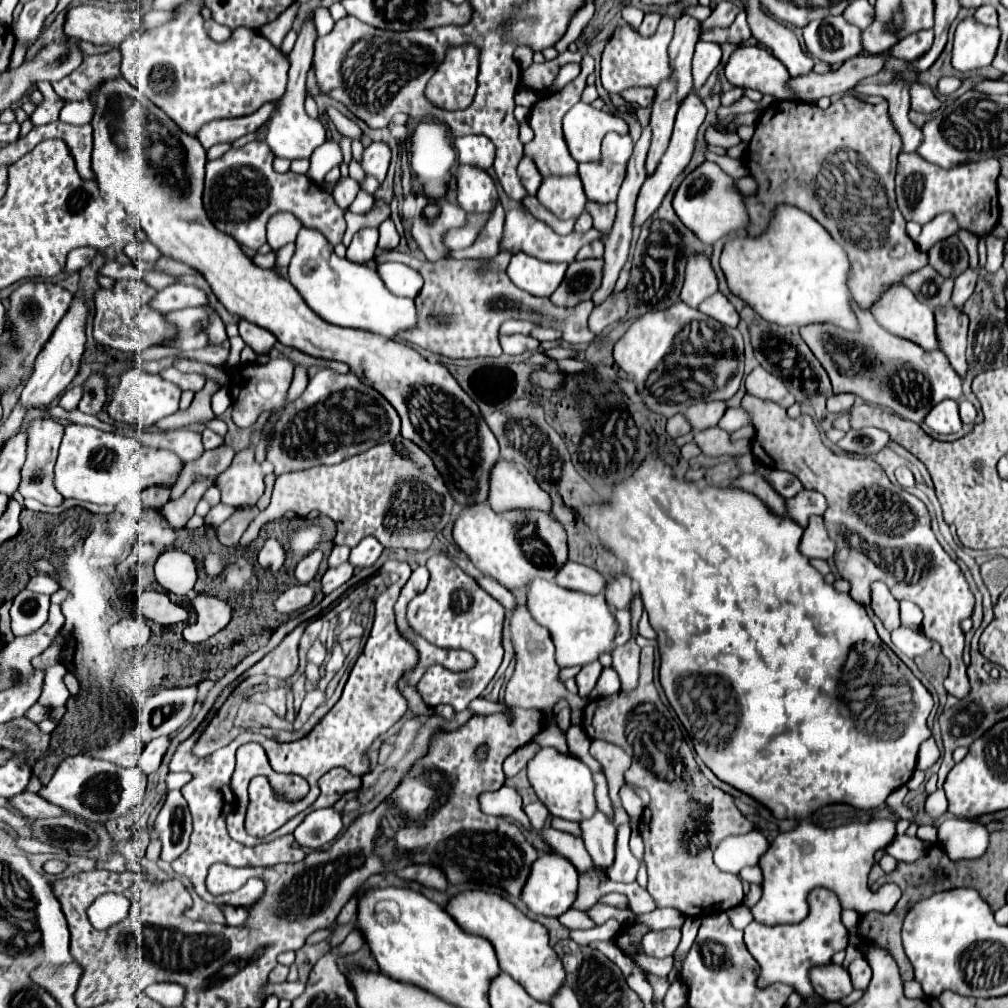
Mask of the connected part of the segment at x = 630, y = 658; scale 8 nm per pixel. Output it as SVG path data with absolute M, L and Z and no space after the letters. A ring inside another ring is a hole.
M630 640L624 646L618 646L612 652L612 666L622 680L622 690L632 692L638 686L638 670L640 670L640 648Z

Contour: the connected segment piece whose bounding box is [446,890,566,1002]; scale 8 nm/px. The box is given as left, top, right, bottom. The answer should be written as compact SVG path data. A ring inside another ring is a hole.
M478 890L462 892L448 902L446 910L464 932L484 936L486 940L490 940L490 944L496 950L500 968L506 974L510 974L532 998L550 1002L552 996L564 986L566 970L562 966L562 960L554 954L554 948L550 946L548 930L540 922L522 914L506 898Z

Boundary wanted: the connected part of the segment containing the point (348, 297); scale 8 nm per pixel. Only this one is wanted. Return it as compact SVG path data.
M300 230L296 254L288 268L288 280L294 282L308 306L330 324L372 330L372 334L384 334L386 338L396 338L400 332L412 330L418 324L416 304L412 298L394 296L384 286L376 270L364 264L354 264L346 258L338 258L334 254L334 246L330 246L326 236L322 236L318 230Z

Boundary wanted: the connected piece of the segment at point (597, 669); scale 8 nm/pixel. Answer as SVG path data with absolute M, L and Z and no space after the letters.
M592 662L592 664L582 666L582 670L576 676L576 684L578 684L578 690L580 690L578 692L580 698L588 698L590 696L590 692L594 690L600 674L602 674L602 664L600 662Z

